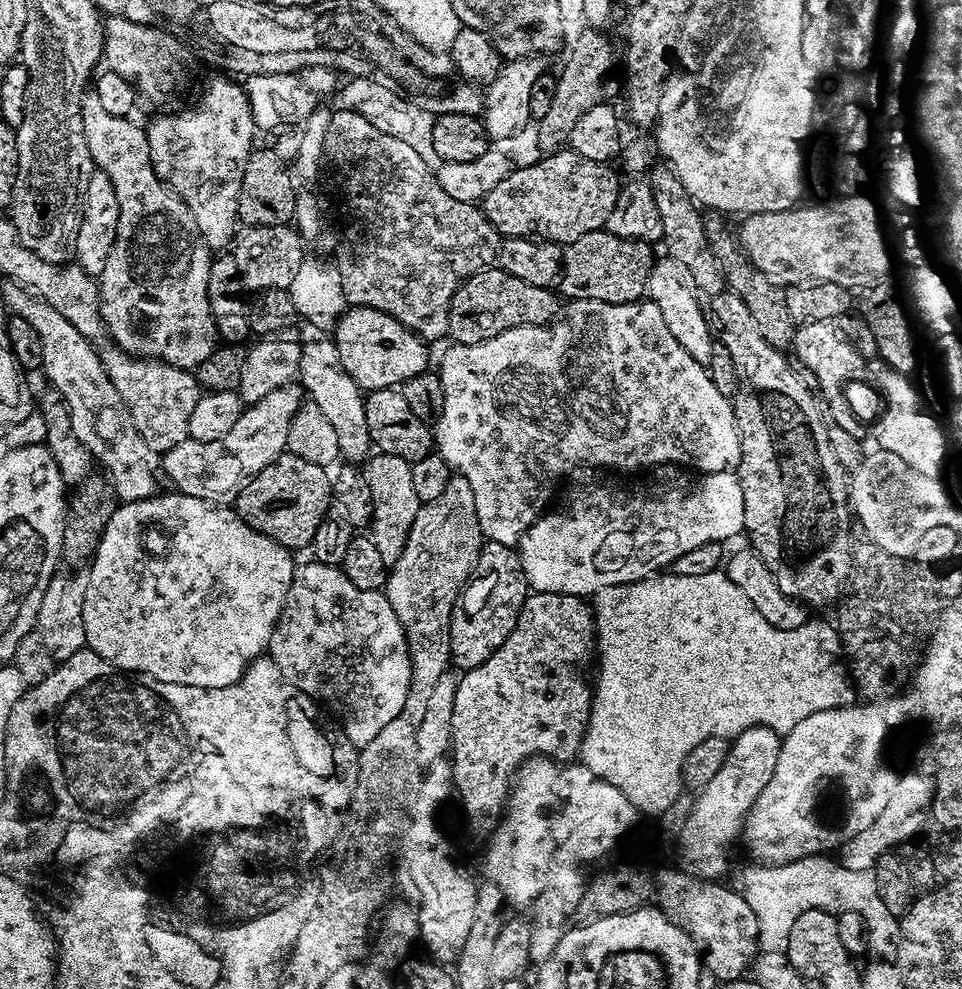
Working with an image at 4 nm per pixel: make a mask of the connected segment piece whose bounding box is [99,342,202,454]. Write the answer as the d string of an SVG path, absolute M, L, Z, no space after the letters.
M105 344L105 348L99 349L100 360L118 394L122 394L122 402L126 402L134 418L134 426L138 434L142 434L146 446L163 454L178 446L178 442L188 439L190 413L194 406L198 406L198 398L202 395L195 375L187 368L176 368L159 358L129 356L116 344Z

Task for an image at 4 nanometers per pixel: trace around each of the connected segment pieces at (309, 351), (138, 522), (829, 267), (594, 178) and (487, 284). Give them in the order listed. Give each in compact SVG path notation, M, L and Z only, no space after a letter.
M301 323L299 327L298 341L301 356L296 375L298 382L307 395L308 392L312 395L309 396L311 403L316 404L318 410L322 410L322 414L326 414L330 426L334 426L334 431L338 433L341 457L348 462L363 461L369 455L368 448L370 449L366 430L366 410L364 409L365 393L354 382L354 378L350 378L350 374L346 374L346 370L338 358L335 339L325 329L318 328L313 324Z
M157 494L148 500L121 503L110 518L95 552L92 553L90 561L92 569L87 569L86 572L88 585L82 606L82 622L86 630L84 642L91 651L106 658L106 662L110 662L122 672L138 672L141 676L158 678L158 682L174 682L182 686L202 686L203 688L230 686L238 682L238 678L242 678L242 674L254 660L265 655L270 638L274 634L274 626L282 614L286 594L290 590L294 571L293 553L271 540L266 534L251 528L231 507L207 504L205 500L199 500L193 496L171 495Z
M857 194L818 202L822 204L809 208L797 206L745 215L738 231L738 247L757 271L777 286L834 282L849 290L867 289L885 279L892 264L880 212L867 198Z
M557 150L545 155L537 164L528 164L525 168L513 167L512 173L482 201L482 211L492 227L501 237L530 236L542 240L554 240L563 246L574 238L582 238L582 234L599 232L604 228L606 218L610 218L610 210L614 210L614 202L622 187L622 180L616 177L611 163L599 164L590 158L582 158L582 154L571 150Z
M489 266L474 273L468 280L463 281L452 300L448 304L449 337L458 344L477 344L486 342L486 338L494 338L511 328L526 326L527 324L550 324L556 319L562 307L562 300L552 288L530 286L522 282L522 278L514 278L514 274L506 274L498 266Z

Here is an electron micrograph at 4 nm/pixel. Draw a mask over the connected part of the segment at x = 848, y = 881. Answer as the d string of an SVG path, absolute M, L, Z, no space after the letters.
M828 854L807 856L790 864L766 864L752 866L744 880L742 894L758 918L760 948L765 952L779 952L787 945L794 919L794 910L822 908L847 910L862 914L870 930L868 943L871 955L876 958L892 958L896 955L896 943L900 940L900 922L882 902L878 894L875 871L850 870L839 859L831 860Z

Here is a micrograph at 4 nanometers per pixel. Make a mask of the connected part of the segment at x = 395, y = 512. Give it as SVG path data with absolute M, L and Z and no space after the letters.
M377 451L375 455L362 468L370 486L370 497L373 498L370 535L374 546L378 546L378 554L382 554L384 563L390 566L402 554L402 546L406 546L408 531L414 524L421 502L418 494L414 494L411 463L381 451Z

